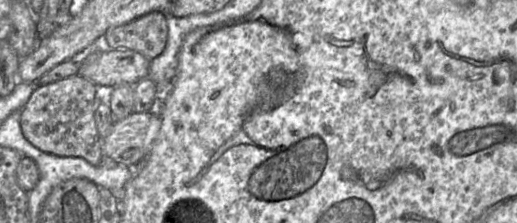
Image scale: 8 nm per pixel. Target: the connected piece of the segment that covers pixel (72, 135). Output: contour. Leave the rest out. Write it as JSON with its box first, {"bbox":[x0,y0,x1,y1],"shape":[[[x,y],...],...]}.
{"bbox":[20,74,102,165],"shape":[[[76,74],[59,81],[37,85],[21,110],[20,127],[24,137],[39,150],[61,156],[80,157],[99,165],[102,141],[95,119],[96,85]]]}

